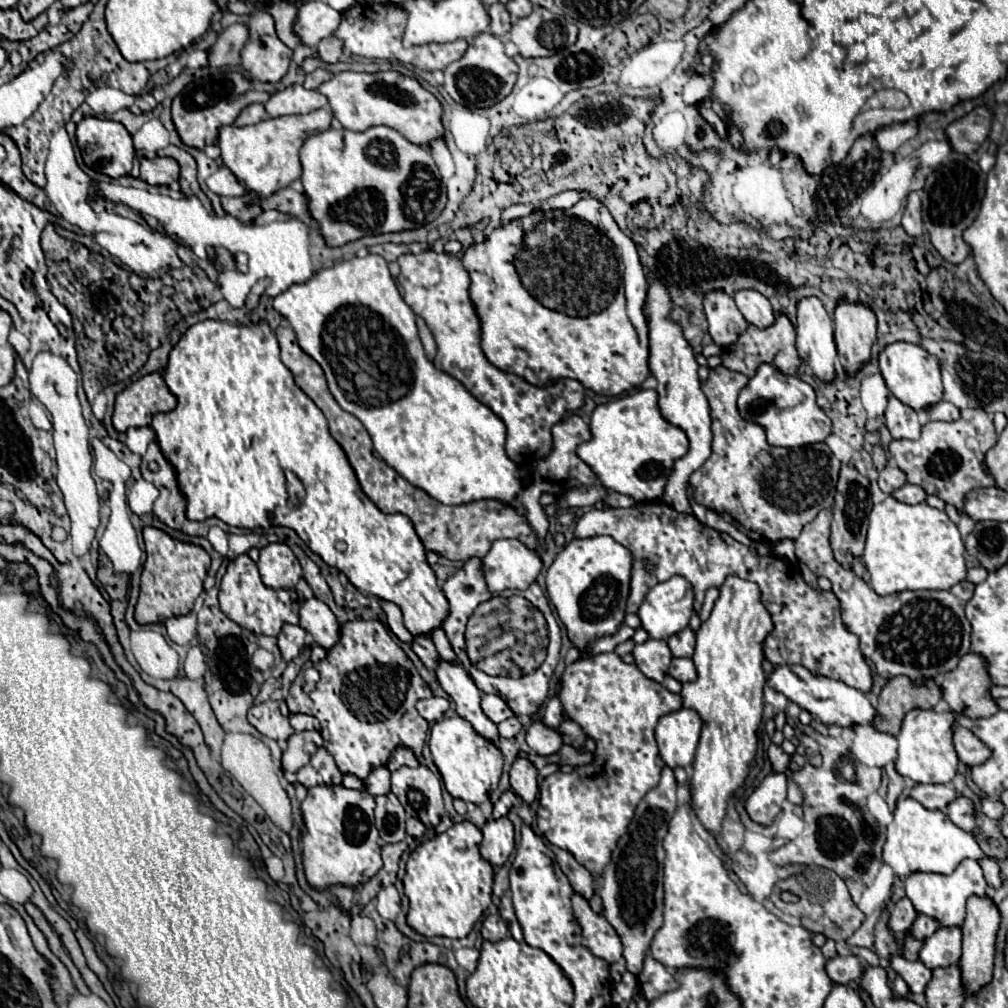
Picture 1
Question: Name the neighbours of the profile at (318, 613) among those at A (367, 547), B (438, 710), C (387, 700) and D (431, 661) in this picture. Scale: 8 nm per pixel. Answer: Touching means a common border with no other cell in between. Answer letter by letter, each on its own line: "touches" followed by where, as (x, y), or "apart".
A: apart
B: apart
C: touches (338, 638)
D: apart

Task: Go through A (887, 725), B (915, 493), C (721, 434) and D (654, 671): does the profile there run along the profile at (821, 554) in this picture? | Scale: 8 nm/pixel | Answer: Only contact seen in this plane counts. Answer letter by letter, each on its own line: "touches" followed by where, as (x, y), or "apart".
A: touches (911, 680)
B: apart
C: touches (811, 521)
D: apart

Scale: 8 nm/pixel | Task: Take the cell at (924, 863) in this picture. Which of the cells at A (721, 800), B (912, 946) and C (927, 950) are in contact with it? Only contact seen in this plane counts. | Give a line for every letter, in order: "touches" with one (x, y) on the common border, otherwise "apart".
A: apart
B: apart
C: apart

